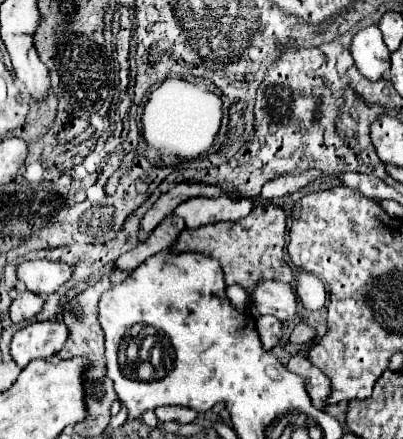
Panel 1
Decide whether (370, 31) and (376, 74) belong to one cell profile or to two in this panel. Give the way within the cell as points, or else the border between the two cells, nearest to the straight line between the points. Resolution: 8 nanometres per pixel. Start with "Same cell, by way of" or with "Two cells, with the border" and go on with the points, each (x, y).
Same cell, by way of (373, 65)

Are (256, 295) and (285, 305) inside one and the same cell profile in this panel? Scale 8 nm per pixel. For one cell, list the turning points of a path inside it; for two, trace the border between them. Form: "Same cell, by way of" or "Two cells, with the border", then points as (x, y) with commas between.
Same cell, by way of (271, 301)

